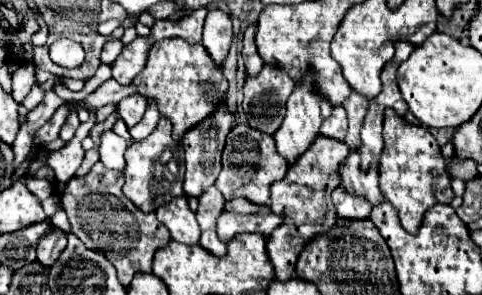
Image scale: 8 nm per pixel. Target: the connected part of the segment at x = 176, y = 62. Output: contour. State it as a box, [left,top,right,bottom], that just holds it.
[35,38,227,146]

